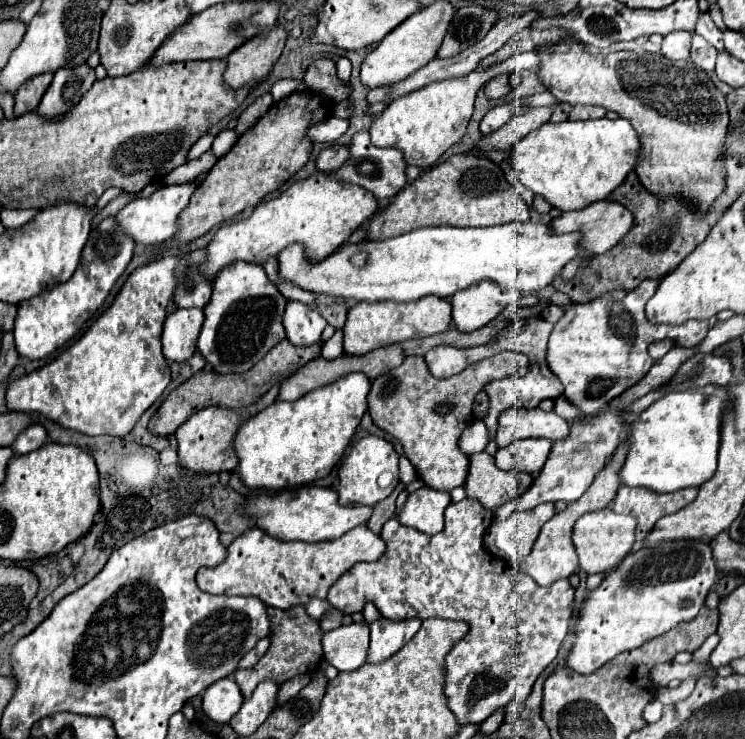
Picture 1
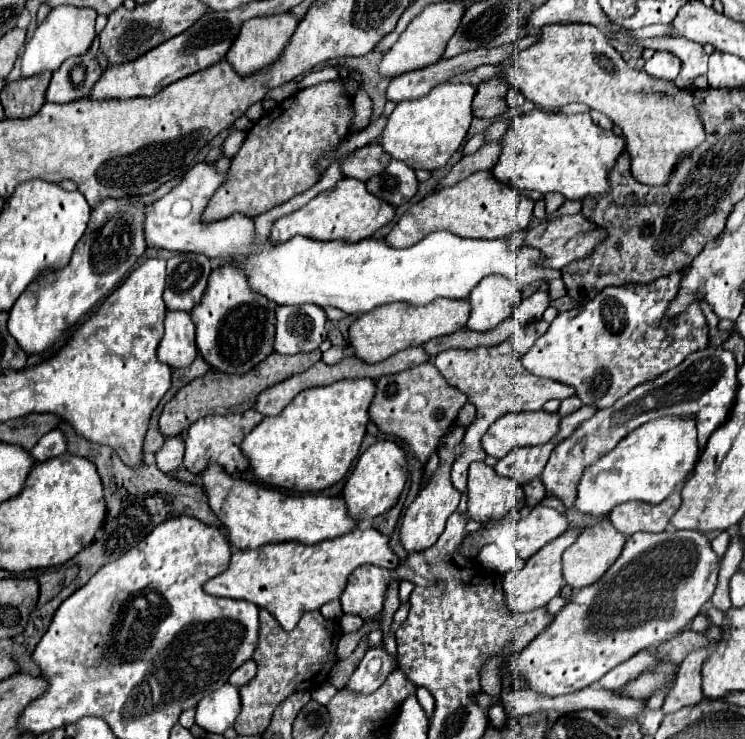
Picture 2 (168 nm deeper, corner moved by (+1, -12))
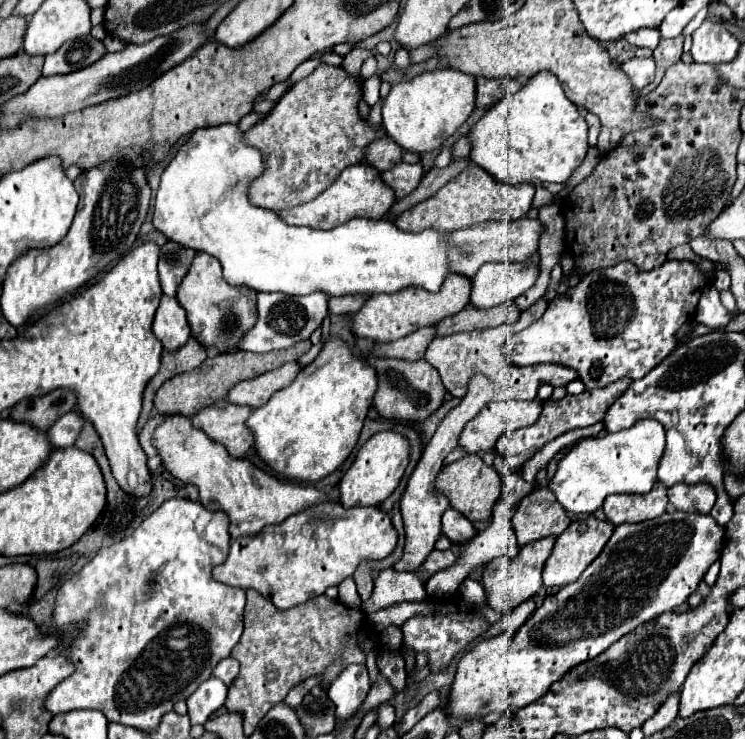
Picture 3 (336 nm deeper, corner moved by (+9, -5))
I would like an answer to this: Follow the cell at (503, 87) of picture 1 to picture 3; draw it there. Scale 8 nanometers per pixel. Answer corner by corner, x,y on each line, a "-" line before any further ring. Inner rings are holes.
484,77
476,79
476,107
488,109
496,105
500,97
502,97
500,83
496,79
484,79

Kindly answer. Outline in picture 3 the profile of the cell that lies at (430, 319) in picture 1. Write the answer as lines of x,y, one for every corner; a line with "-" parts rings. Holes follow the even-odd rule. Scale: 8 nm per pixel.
452,273
452,277
444,281
438,293
428,293
424,289
402,289
400,293
392,295
384,293
372,295
364,303
364,307
352,317
352,333
356,337
370,339
374,343
396,341
420,327
432,327
438,321
462,311
468,305
468,293
470,293
470,281
466,277

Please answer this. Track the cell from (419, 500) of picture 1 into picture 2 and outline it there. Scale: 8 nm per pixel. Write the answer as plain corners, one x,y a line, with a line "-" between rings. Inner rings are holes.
452,426
452,432
448,432
448,436
444,436
444,444
438,448
438,454
440,454
440,466
438,466
438,470
432,474
430,482
420,490
420,494
416,496
416,500
408,506
408,510
404,514
402,528
400,528
400,540
402,540
402,544
404,544
404,548
408,552
426,550
432,544
436,544
436,540
444,532
448,516
458,508
460,492
456,488
452,488
450,468
452,468
452,462
454,462
456,446
462,442
464,434
466,434
466,430
462,426

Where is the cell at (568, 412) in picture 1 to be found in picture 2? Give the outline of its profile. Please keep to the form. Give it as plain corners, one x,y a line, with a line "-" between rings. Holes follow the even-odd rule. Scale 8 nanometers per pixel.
570,396
566,398
562,404
560,404
560,416
568,416
572,414
574,410
578,410
582,406
582,400
578,396

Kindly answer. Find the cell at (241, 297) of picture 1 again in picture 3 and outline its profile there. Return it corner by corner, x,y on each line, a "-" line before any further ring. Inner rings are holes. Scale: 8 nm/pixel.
198,253
184,285
180,287
176,299
186,311
192,335
208,349
214,347
218,353
232,353
240,349
242,337
256,325
258,309
256,309
258,293
248,287
230,287
222,277
222,265
206,255

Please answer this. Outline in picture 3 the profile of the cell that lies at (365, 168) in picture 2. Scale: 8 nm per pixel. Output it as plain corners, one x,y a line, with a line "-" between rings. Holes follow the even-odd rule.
378,137
364,149
364,161
374,169
384,171
402,161
402,149
390,137

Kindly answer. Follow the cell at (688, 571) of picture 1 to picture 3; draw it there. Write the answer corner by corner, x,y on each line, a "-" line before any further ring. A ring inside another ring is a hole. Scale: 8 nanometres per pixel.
668,511
652,521
618,525
600,557
588,565
580,579
562,587
556,595
544,597
542,605
538,605
538,609
518,631
514,631
508,641
502,635
496,635
480,641
474,649
464,653
450,689
448,713
456,719
472,719
484,717
492,711
508,711
510,707
520,709
538,701
574,667
596,659
640,625
686,603
688,597
698,589
708,567
720,557
722,537
724,529
710,515
696,517
694,513
680,511

